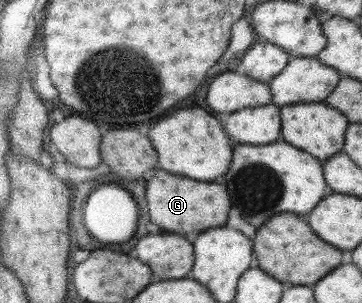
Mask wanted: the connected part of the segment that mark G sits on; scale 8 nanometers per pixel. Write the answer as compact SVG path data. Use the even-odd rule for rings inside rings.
M156 170L156 174L146 184L146 206L148 206L150 222L158 224L168 232L190 234L190 232L202 232L214 226L224 226L232 204L224 184L198 182L198 180Z

